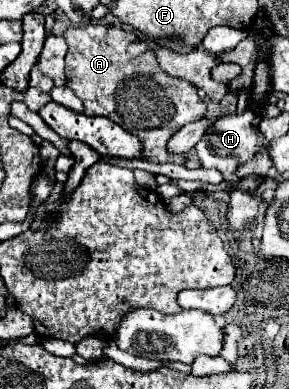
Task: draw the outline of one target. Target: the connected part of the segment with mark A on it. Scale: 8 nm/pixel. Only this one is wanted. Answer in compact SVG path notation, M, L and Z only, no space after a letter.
M84 24L84 26L70 26L64 32L64 38L68 42L68 54L66 54L66 86L74 90L74 94L84 104L84 114L90 116L106 116L120 124L130 134L138 136L142 142L142 158L150 162L168 162L170 152L166 148L168 140L188 122L202 120L206 114L206 104L198 98L198 88L190 84L188 80L174 78L158 68L156 56L152 52L146 52L142 56L128 56L126 46L130 40L136 40L132 32L124 32L118 26L102 26L102 24Z

